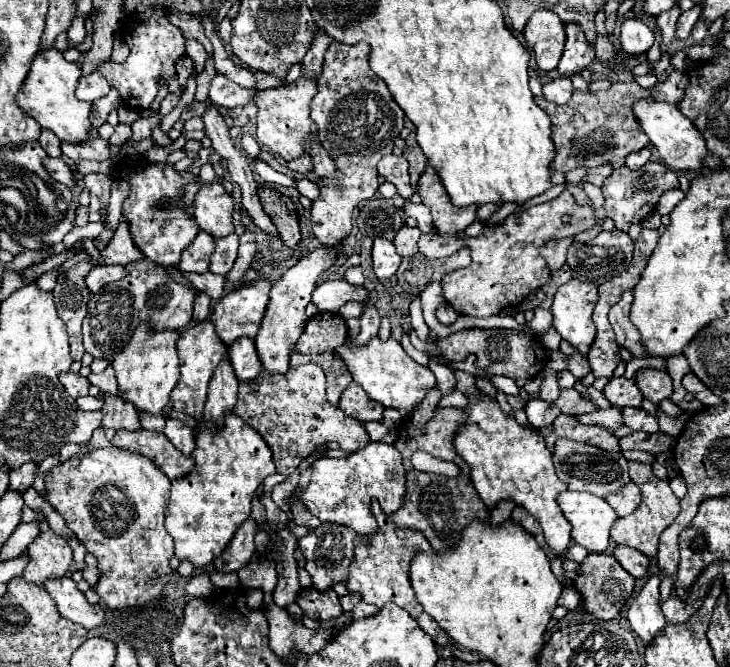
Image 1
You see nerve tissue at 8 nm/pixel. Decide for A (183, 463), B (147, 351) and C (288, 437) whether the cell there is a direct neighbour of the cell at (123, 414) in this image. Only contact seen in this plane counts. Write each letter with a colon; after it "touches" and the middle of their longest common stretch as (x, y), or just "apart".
A: touches (128, 429)
B: touches (128, 401)
C: apart

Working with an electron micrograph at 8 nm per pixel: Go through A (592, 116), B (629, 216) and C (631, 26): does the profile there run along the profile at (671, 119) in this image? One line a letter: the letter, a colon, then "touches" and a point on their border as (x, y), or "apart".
A: touches (635, 115)
B: touches (672, 169)
C: apart

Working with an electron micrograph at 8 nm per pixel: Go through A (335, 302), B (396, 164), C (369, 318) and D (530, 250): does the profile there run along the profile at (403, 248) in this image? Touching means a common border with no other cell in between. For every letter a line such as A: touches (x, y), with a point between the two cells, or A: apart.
A: apart
B: apart
C: apart
D: touches (417, 242)

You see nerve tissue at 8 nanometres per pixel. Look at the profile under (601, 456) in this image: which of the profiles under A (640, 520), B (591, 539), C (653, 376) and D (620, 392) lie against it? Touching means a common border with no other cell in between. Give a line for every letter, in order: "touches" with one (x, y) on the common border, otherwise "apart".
A: touches (628, 472)
B: touches (585, 491)
C: apart
D: apart

